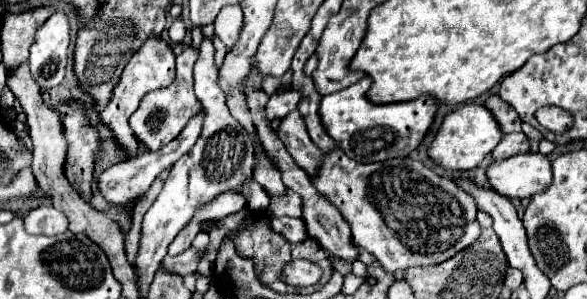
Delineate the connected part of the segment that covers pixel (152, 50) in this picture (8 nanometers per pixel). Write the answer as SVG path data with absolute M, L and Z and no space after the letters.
M161 37L145 39L143 47L137 53L133 53L131 61L127 63L125 71L121 73L121 79L113 89L113 97L109 99L107 107L101 111L99 117L101 117L101 123L113 133L119 149L127 155L127 159L137 155L137 151L139 151L137 139L133 137L133 131L129 129L129 115L137 109L137 105L145 93L169 85L173 81L173 77L175 77L175 53L173 53L173 47L167 41L163 41Z

